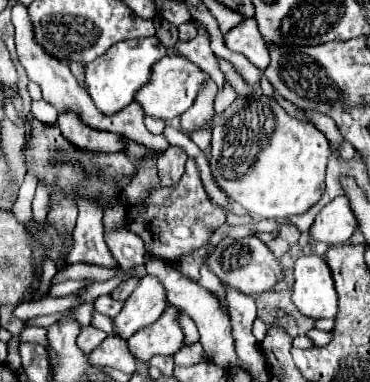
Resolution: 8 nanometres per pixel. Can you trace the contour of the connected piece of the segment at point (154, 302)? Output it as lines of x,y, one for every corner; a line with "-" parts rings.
145,275
139,281
137,289
123,303
119,315
113,317
113,325
115,325
113,331
117,337
127,341
139,329
153,325
165,309
167,309
165,289
161,287
161,283
157,283
157,279

